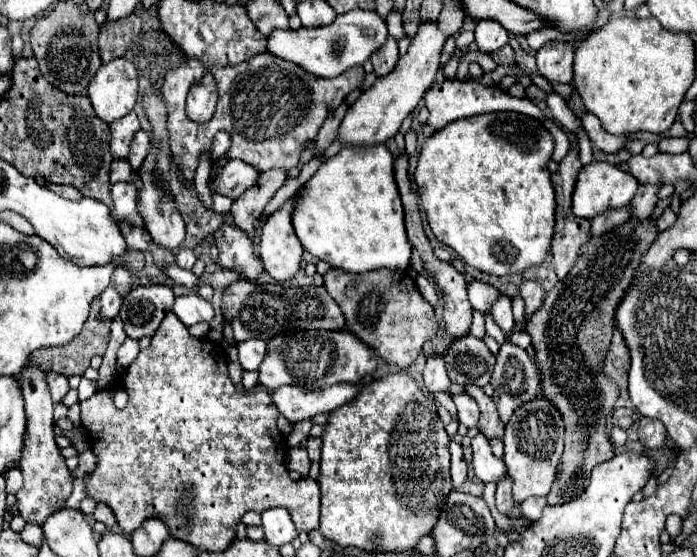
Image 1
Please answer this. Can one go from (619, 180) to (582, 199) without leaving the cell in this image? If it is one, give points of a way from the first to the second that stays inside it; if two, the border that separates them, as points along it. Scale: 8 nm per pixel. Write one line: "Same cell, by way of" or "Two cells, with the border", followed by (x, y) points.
Same cell, by way of (584, 197)

